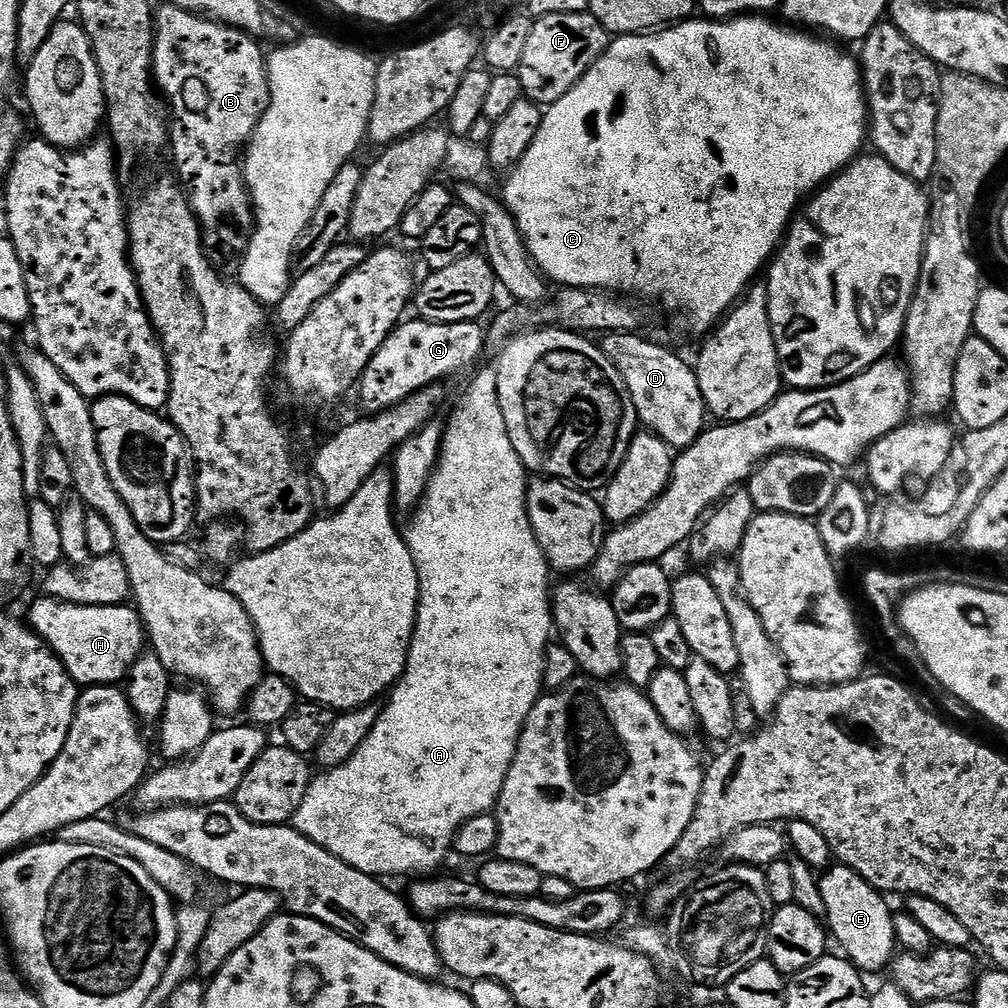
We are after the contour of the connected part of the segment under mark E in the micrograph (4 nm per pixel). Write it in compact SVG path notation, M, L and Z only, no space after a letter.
M829 867L819 877L819 881L822 902L826 902L826 928L831 939L840 943L839 951L855 964L861 973L880 972L883 968L885 971L898 952L892 921L894 912L893 909L888 909L888 904L884 901L887 899L852 868Z

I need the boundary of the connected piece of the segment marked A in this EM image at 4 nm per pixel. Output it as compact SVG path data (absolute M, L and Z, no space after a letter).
M488 366L477 374L476 381L469 386L468 393L453 410L448 428L446 424L443 429L440 459L428 479L424 496L411 513L412 521L408 524L408 532L406 528L408 549L418 570L420 601L416 603L416 629L412 631L412 645L404 672L391 689L387 697L388 705L383 705L380 717L376 719L374 730L370 730L366 742L362 742L359 750L342 766L313 775L312 783L306 790L306 798L302 798L302 806L298 806L294 817L294 826L303 836L310 838L310 842L318 842L318 846L330 850L330 854L354 866L354 870L362 870L377 878L404 876L407 872L431 873L436 870L431 868L438 867L447 858L448 852L450 856L456 831L470 818L491 813L496 807L496 799L500 797L520 741L520 732L524 729L530 710L534 710L534 706L540 701L544 688L544 656L548 653L548 645L554 636L550 584L548 588L548 559L542 554L542 546L538 546L538 538L534 538L526 506L529 479L524 463L518 458L518 450L514 450L514 442L510 442L508 437L506 418L502 418L496 369Z

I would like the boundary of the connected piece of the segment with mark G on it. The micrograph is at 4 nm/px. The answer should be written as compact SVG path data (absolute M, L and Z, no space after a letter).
M419 318L405 319L393 328L392 333L373 354L372 361L358 381L360 404L365 413L393 408L407 396L423 388L439 385L440 380L468 368L475 362L480 350L486 346L486 332L475 320L466 322L430 322Z

